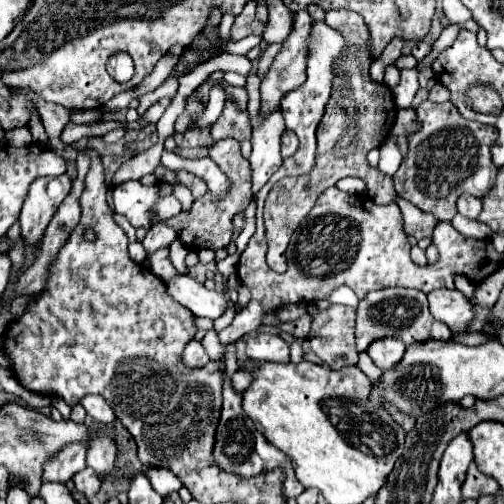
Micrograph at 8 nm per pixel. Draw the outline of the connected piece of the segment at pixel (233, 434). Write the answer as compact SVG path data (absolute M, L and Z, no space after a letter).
M224 377L224 403L222 403L222 413L220 413L220 421L218 421L218 427L216 427L216 441L214 441L214 461L216 465L222 469L222 471L228 471L228 473L236 473L240 477L256 477L264 471L270 471L270 469L284 469L286 473L286 481L282 485L282 491L284 491L284 497L286 499L292 499L292 497L298 497L304 487L296 481L294 477L294 469L290 465L290 459L278 451L276 447L272 447L254 427L252 421L248 421L248 417L244 415L242 411L242 395L240 393L234 393L232 391L232 385L230 385L230 379Z

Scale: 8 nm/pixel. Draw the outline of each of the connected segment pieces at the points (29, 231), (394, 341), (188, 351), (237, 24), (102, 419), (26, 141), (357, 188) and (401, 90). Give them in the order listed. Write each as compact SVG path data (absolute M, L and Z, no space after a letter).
M38 177L30 183L20 213L22 237L30 245L36 245L40 241L52 215L56 213L64 197L70 193L70 189L72 189L72 181L58 181L56 177Z
M386 337L386 339L378 339L378 341L370 343L368 355L380 369L390 369L402 359L404 349L406 349L406 345L402 345L402 341L398 341L398 337Z
M192 339L192 341L184 347L180 361L182 361L182 365L186 365L186 367L202 367L202 365L206 365L210 359L208 359L204 347L200 345L200 341L194 341L194 339Z
M250 1L250 5L246 5L246 9L242 9L242 13L236 17L230 35L232 35L232 41L240 41L248 35L262 35L264 27L266 23L262 23L256 17L256 3Z
M88 395L88 397L84 397L80 403L82 403L82 407L86 409L86 413L88 413L94 421L98 421L98 423L110 427L110 429L114 427L116 415L114 415L112 407L104 401L104 397L100 397L100 395Z
M18 127L6 131L6 143L12 147L26 147L32 144L32 135L28 127Z
M346 177L346 179L340 179L336 183L336 187L350 193L350 195L360 195L360 193L364 193L366 183L362 179L356 179L356 177Z
M402 69L402 79L404 83L398 83L392 91L396 97L396 107L404 109L412 103L416 91L418 91L418 71L416 69Z

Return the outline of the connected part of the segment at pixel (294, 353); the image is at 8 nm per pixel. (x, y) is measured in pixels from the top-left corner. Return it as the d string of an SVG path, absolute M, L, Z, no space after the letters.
M284 332L280 333L280 337L290 344L290 361L295 364L303 361L302 341Z

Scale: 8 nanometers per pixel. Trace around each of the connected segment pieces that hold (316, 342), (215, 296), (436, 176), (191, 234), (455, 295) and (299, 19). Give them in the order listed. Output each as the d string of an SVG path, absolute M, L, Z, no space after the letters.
M332 305L312 319L308 335L312 351L330 367L342 369L358 363L358 351L354 345L354 309L344 305Z
M178 275L172 281L168 281L166 287L172 299L176 299L180 305L184 305L188 311L192 311L198 317L218 319L228 309L228 301L222 293L206 289L202 283L194 281L192 277Z
M426 99L416 107L416 117L420 121L420 129L408 135L408 153L394 175L394 189L400 197L410 201L418 209L432 213L438 221L452 219L456 215L456 201L462 193L484 197L492 189L498 169L494 167L490 147L494 145L494 139L498 139L498 131L492 125L464 119L452 103L432 103Z
M224 139L224 141L214 143L208 149L208 157L228 177L228 181L230 181L228 193L224 197L216 197L216 195L212 195L212 191L206 191L206 195L202 195L198 201L192 203L192 207L188 211L182 213L182 219L178 217L178 219L170 219L170 221L158 221L158 219L154 221L154 223L168 223L178 233L178 239L184 243L184 247L190 251L200 251L200 249L218 251L220 247L226 247L232 241L232 217L238 211L244 211L252 199L252 193L250 193L250 161L242 157L238 141Z
M436 289L428 293L430 313L446 323L452 333L468 333L468 323L474 319L474 301L458 289Z
M302 9L296 13L294 17L294 29L290 33L290 37L284 41L282 51L276 55L276 59L272 61L270 69L264 73L262 77L262 85L260 85L260 93L262 93L262 111L270 111L270 109L278 109L280 107L280 99L284 93L288 93L290 89L300 87L306 81L306 57L308 57L308 39L310 39L310 29L312 29L312 17L308 13L308 9Z

